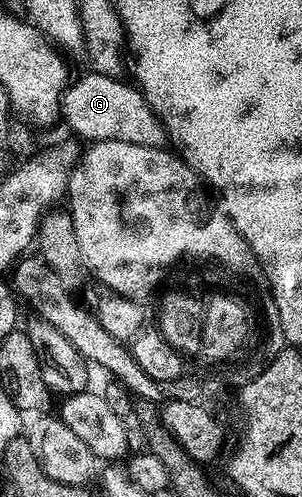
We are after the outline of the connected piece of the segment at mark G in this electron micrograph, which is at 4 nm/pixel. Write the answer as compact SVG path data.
M88 72L81 79L70 81L66 85L61 95L60 117L65 118L65 122L70 126L72 133L78 139L86 143L94 142L126 142L127 144L139 144L140 146L160 146L164 147L167 142L167 131L165 123L160 122L155 116L155 112L147 104L145 95L141 93L136 85L128 86L125 82L120 82L117 76L112 73L98 74Z

